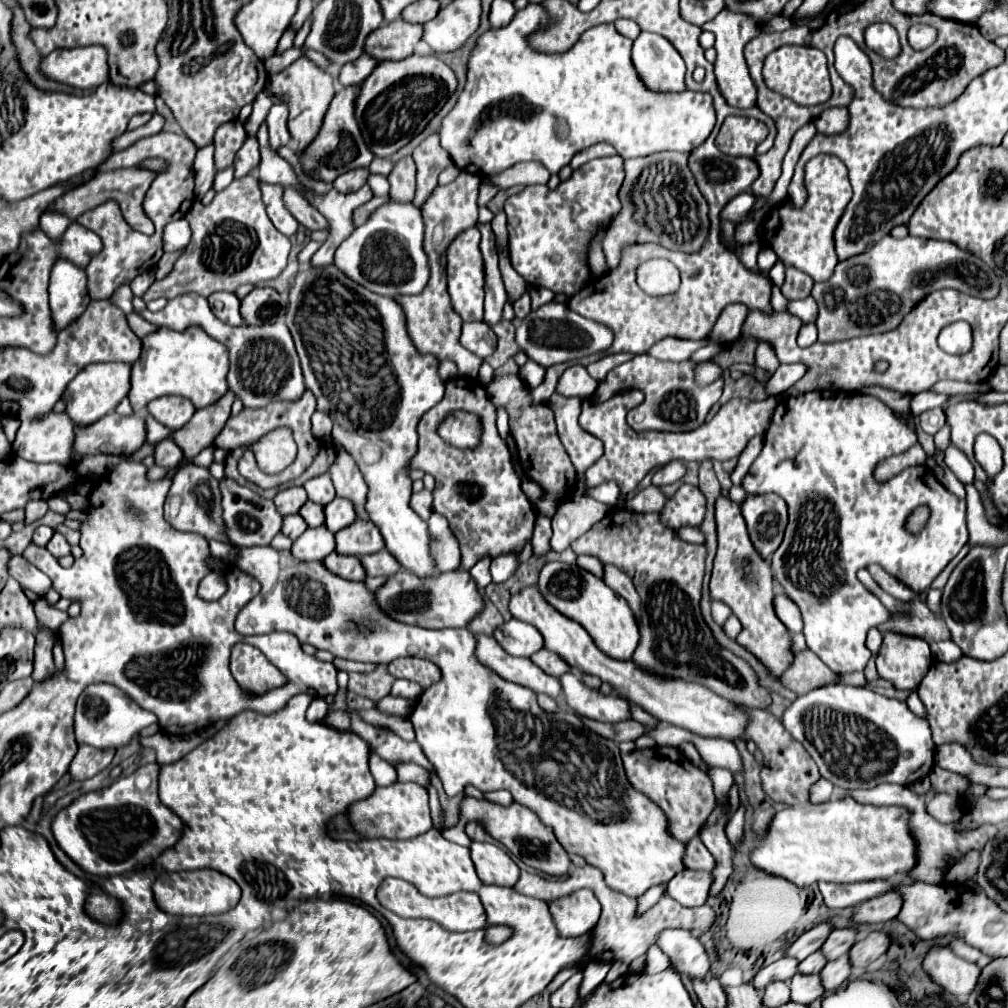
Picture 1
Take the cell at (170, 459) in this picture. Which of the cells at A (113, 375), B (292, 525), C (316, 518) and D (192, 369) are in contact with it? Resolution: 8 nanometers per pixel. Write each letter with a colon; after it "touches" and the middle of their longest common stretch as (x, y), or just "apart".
A: apart
B: apart
C: apart
D: apart

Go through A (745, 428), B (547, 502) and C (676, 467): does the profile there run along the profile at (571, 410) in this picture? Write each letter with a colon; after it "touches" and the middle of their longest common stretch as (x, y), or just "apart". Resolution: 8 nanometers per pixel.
A: touches (592, 434)
B: touches (560, 439)
C: apart

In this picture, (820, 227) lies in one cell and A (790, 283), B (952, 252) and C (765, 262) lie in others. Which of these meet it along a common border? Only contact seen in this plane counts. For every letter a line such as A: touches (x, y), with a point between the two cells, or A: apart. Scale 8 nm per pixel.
A: touches (801, 270)
B: touches (831, 276)
C: touches (772, 248)

